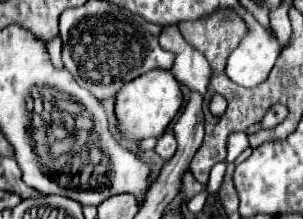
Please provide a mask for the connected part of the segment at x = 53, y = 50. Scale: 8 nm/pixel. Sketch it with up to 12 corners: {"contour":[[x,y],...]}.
{"contour":[[59,36],[47,44],[51,61],[58,69],[63,68],[62,45]]}

